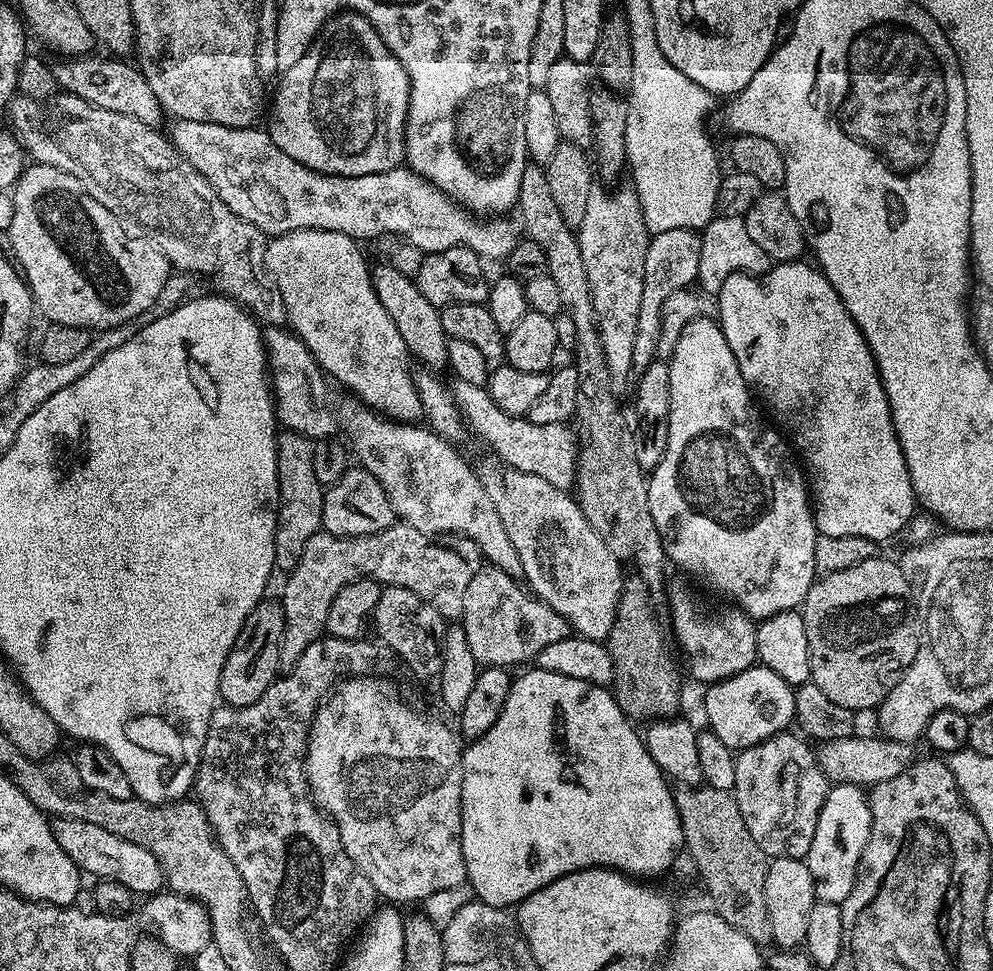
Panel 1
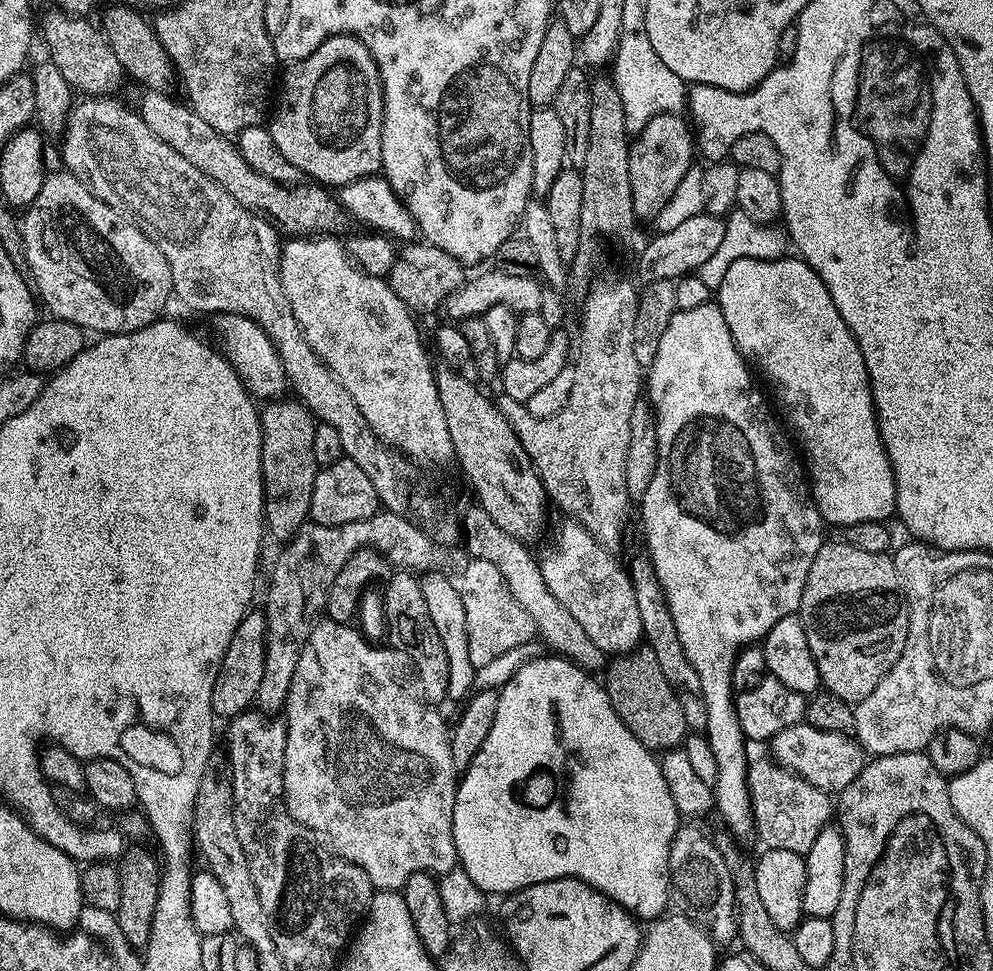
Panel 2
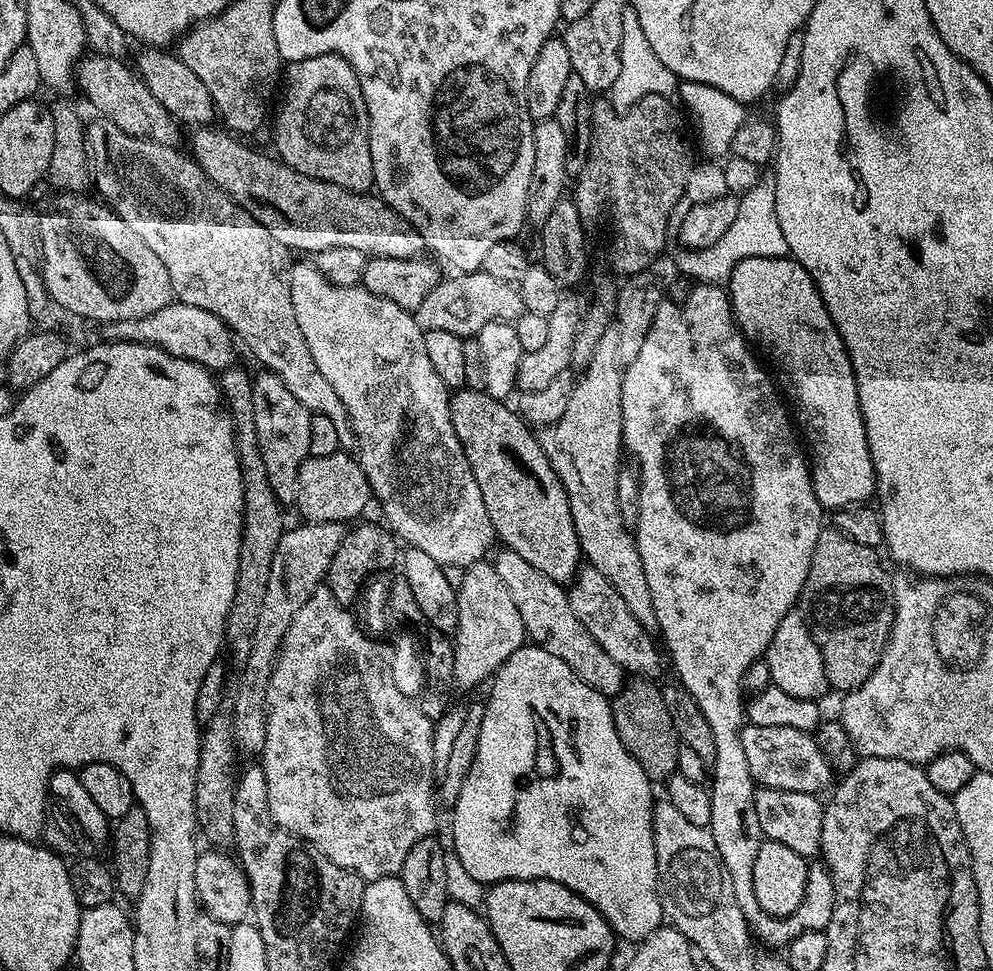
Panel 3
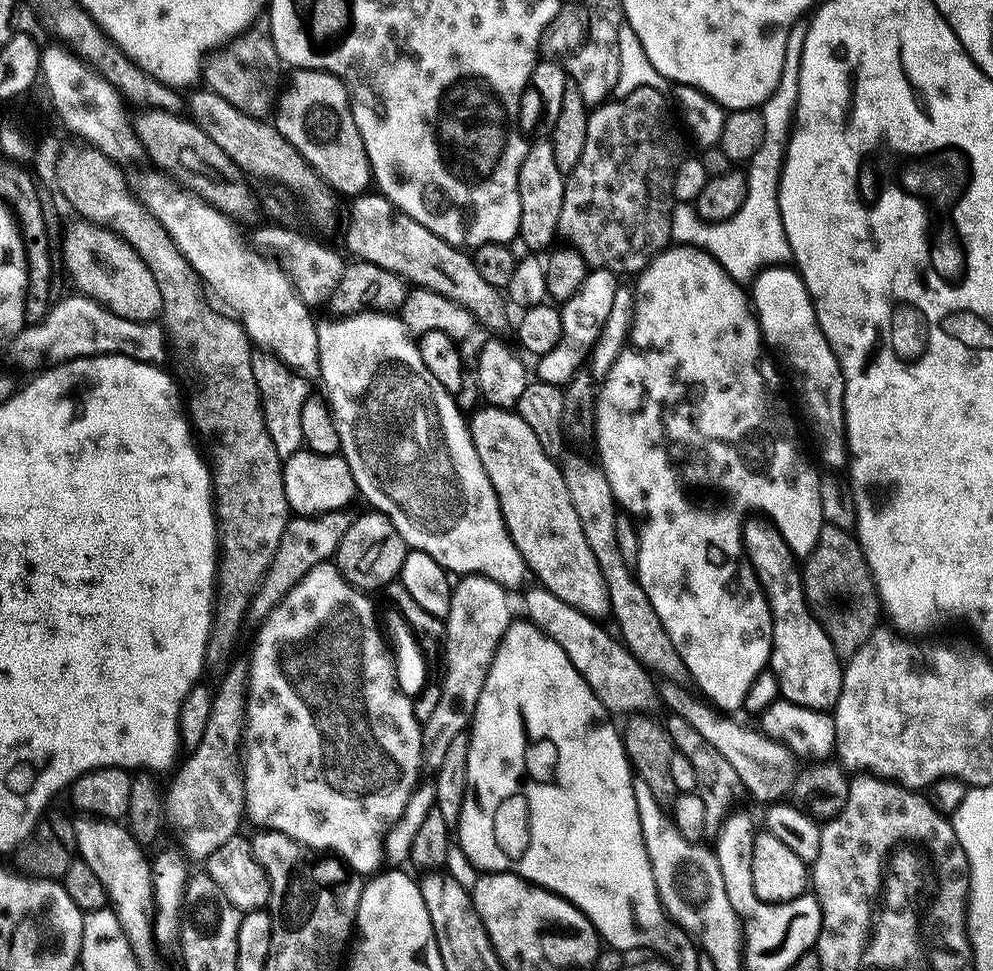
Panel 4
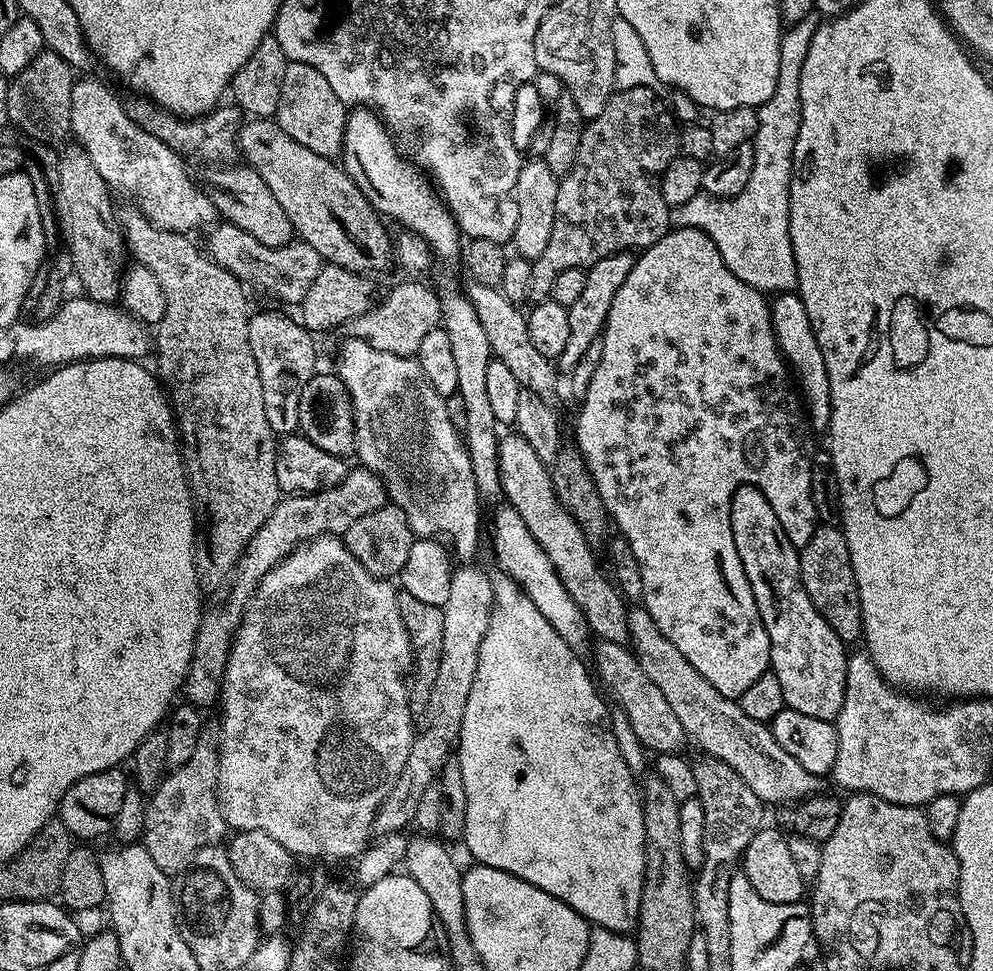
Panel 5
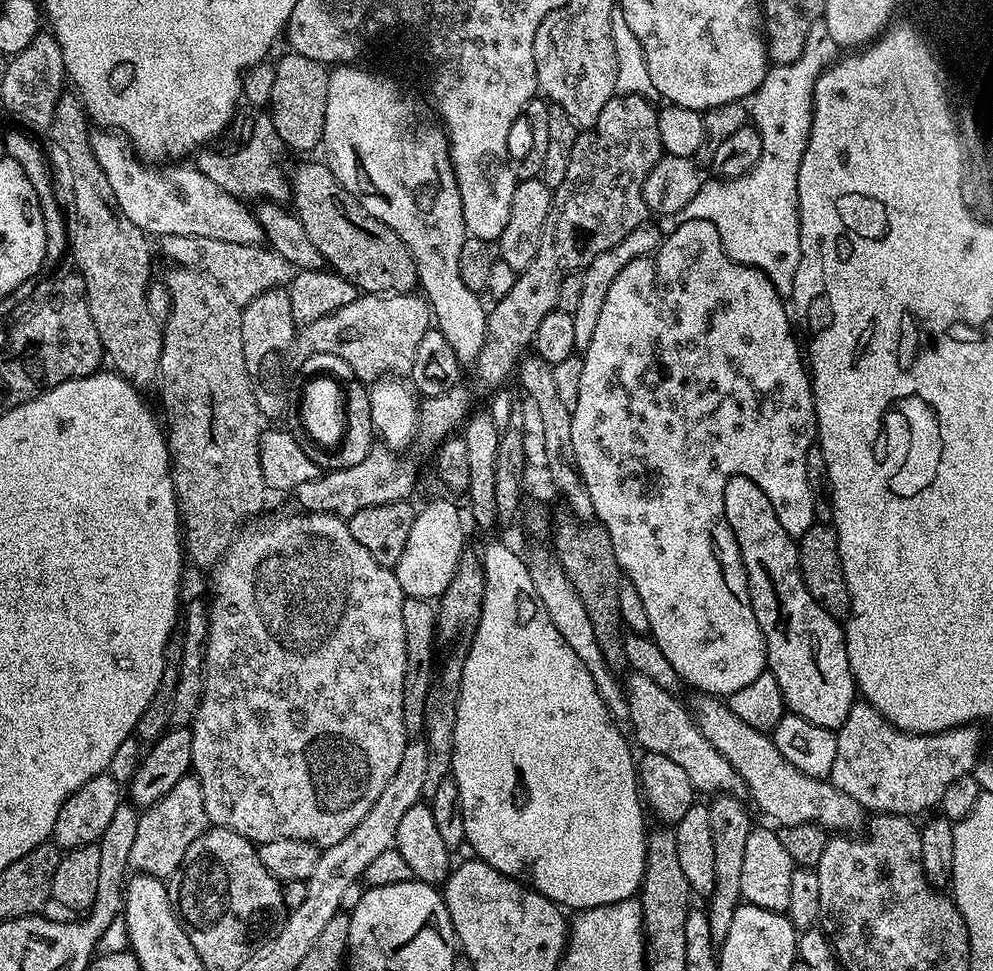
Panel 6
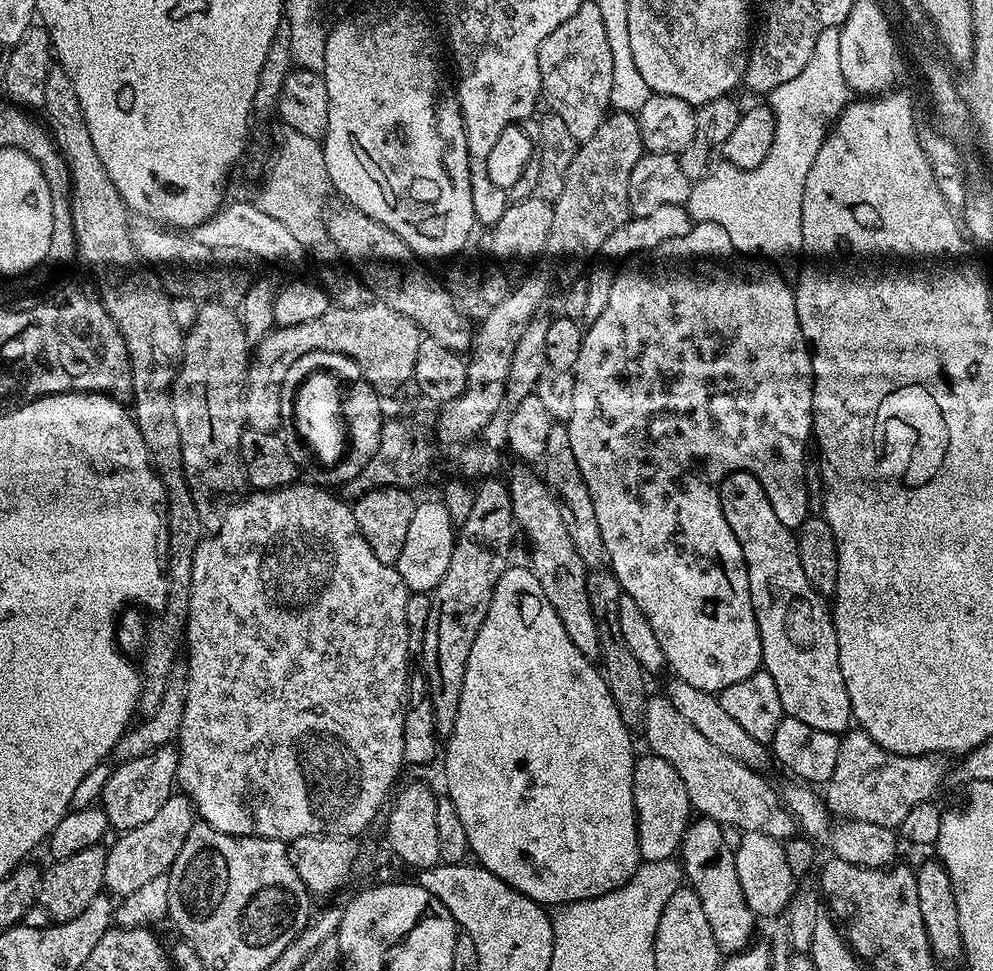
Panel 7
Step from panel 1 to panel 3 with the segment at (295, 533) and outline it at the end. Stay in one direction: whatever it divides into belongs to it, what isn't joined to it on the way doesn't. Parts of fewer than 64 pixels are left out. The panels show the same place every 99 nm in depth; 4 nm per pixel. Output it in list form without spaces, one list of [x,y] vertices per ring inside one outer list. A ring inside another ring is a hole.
[[[267,370],[255,373],[252,381],[252,421],[270,490],[281,505],[295,505],[298,498],[298,474],[302,462],[309,457],[312,418],[313,413],[302,406],[302,402],[298,402],[290,390],[286,390],[286,382],[282,382],[282,378]]]

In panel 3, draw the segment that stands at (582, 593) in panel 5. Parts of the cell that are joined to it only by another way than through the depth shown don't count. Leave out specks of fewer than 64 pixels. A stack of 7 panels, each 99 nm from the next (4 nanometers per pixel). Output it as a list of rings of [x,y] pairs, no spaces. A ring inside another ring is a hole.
[[[463,387],[453,391],[450,396],[450,414],[454,422],[454,432],[458,434],[458,442],[462,442],[462,450],[470,462],[470,470],[474,470],[474,479],[478,482],[478,490],[482,490],[482,502],[486,502],[486,514],[490,514],[490,522],[499,543],[514,550],[514,554],[519,554],[525,562],[530,562],[530,566],[542,570],[546,578],[554,578],[554,582],[567,585],[575,580],[576,573],[582,567],[582,553],[566,490],[558,474],[550,466],[533,429],[519,411],[512,409],[511,412],[508,406],[505,401],[490,398],[490,394],[478,389]]]

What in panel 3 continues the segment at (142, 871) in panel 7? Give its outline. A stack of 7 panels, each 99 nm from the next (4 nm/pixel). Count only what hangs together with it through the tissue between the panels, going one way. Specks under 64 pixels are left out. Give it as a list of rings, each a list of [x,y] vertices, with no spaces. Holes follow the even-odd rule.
[[[300,522],[297,528],[289,527],[282,534],[270,565],[270,580],[266,596],[258,615],[258,624],[250,642],[249,656],[242,661],[244,673],[238,680],[237,705],[234,714],[236,746],[241,753],[259,753],[266,742],[266,718],[268,717],[268,683],[280,657],[280,643],[286,630],[294,622],[294,614],[306,606],[316,588],[325,583],[328,567],[344,538],[342,524],[313,524]]]

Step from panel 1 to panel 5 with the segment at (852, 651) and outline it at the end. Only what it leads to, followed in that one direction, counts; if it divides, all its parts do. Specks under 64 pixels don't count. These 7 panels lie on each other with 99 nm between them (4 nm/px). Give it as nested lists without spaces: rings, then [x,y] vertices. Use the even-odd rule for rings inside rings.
[[[820,524],[810,534],[810,542],[799,549],[800,577],[810,602],[830,622],[830,630],[845,642],[859,641],[864,631],[862,606],[858,598],[858,586],[854,582],[854,570],[850,566],[850,546],[846,546],[843,527],[835,524]]]

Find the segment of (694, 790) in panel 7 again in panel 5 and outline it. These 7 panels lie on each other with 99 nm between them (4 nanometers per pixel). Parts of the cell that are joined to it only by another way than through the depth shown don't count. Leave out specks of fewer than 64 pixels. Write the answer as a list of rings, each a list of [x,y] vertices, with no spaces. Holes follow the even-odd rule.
[[[599,641],[596,646],[594,662],[592,661],[595,675],[603,689],[610,692],[614,700],[612,702],[623,710],[626,718],[630,718],[630,726],[634,726],[634,734],[638,734],[645,749],[652,754],[679,753],[684,740],[686,741],[682,722],[678,722],[674,710],[670,710],[662,690],[658,690],[658,686],[654,686],[650,678],[646,678],[636,653],[625,644]]]

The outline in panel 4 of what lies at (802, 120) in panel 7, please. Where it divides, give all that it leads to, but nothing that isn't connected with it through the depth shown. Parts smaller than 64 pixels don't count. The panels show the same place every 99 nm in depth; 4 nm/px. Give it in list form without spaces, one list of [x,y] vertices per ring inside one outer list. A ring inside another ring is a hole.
[[[804,22],[794,24],[788,29],[786,62],[782,62],[778,86],[759,109],[762,122],[766,122],[766,134],[762,137],[762,146],[758,146],[758,154],[746,161],[748,189],[746,202],[742,202],[738,214],[717,224],[709,224],[698,215],[695,207],[688,204],[677,205],[672,212],[671,239],[676,244],[689,244],[691,248],[709,252],[720,263],[722,270],[730,274],[730,278],[741,282],[752,281],[764,268],[787,265],[792,258],[782,214],[778,210],[776,191],[780,185],[780,171],[788,149],[788,137],[792,135],[794,127],[798,102],[798,74],[802,62],[802,46],[806,46],[807,29],[807,23]]]

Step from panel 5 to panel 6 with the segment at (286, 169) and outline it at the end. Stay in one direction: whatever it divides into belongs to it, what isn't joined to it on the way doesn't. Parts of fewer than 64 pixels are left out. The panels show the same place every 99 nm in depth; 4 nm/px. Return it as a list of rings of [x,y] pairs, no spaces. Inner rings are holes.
[[[327,163],[300,164],[290,172],[290,204],[318,246],[325,265],[344,276],[364,294],[408,294],[417,287],[416,263],[410,250],[374,214],[370,214],[338,182]]]

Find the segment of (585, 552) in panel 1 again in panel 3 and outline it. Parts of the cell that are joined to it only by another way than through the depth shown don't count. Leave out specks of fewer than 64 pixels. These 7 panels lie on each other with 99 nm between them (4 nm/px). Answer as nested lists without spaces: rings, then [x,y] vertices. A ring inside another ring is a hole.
[[[591,566],[581,567],[575,580],[571,581],[567,594],[568,605],[574,610],[578,622],[586,626],[586,630],[620,664],[625,673],[636,678],[656,678],[660,672],[661,649],[658,644],[656,649],[656,644],[652,641],[653,633],[634,618],[626,602],[622,602],[622,594],[618,594],[618,590],[610,586],[606,574],[600,574]]]

